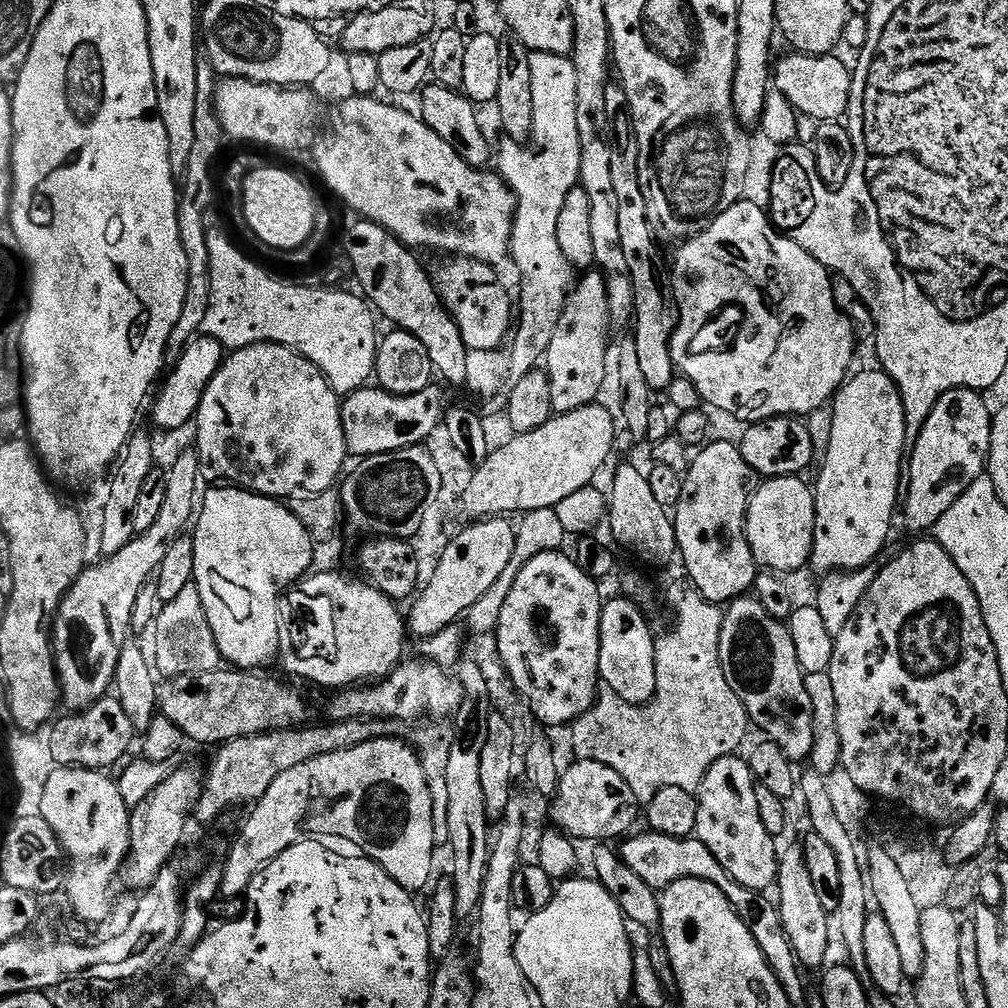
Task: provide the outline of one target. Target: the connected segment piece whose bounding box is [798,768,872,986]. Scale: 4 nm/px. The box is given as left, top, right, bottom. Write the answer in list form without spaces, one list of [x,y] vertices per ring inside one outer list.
[[[808,768],[798,780],[798,788],[801,797],[804,796],[808,814],[812,820],[811,828],[813,833],[823,838],[824,842],[829,843],[830,848],[834,850],[835,858],[838,860],[839,873],[841,875],[841,893],[839,895],[839,906],[836,911],[836,918],[842,932],[842,940],[848,950],[848,964],[858,974],[858,978],[865,986],[872,984],[870,978],[869,966],[866,965],[866,952],[863,945],[863,931],[865,922],[870,911],[870,892],[867,887],[867,881],[860,861],[855,854],[856,846],[851,838],[851,831],[848,831],[838,819],[836,811],[829,799],[826,791],[825,777],[815,770]]]

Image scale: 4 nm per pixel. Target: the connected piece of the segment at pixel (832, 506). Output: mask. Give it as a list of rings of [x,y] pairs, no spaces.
[[[882,370],[875,371],[860,372],[856,377],[853,375],[841,384],[840,391],[830,404],[833,408],[834,428],[831,431],[829,452],[820,464],[820,477],[814,481],[816,533],[810,568],[819,574],[850,572],[871,565],[892,532],[892,515],[898,512],[898,501],[902,496],[902,465],[906,460],[906,445],[909,443],[906,414],[896,383]]]

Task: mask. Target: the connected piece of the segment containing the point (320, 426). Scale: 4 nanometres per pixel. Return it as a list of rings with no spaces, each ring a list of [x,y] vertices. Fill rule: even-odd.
[[[251,344],[248,348],[237,348],[206,386],[200,409],[194,417],[194,451],[200,457],[200,471],[212,482],[227,482],[268,497],[325,492],[341,479],[344,456],[349,455],[344,444],[341,403],[341,397],[329,386],[327,378],[299,352],[283,344]]]

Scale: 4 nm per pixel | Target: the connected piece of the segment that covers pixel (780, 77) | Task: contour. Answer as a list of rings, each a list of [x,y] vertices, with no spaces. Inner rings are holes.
[[[791,54],[775,61],[774,64],[774,88],[781,97],[784,97],[793,105],[801,117],[809,116],[812,122],[836,122],[840,115],[849,111],[854,91],[854,73],[846,68],[834,54],[826,56],[805,56],[803,54]]]

